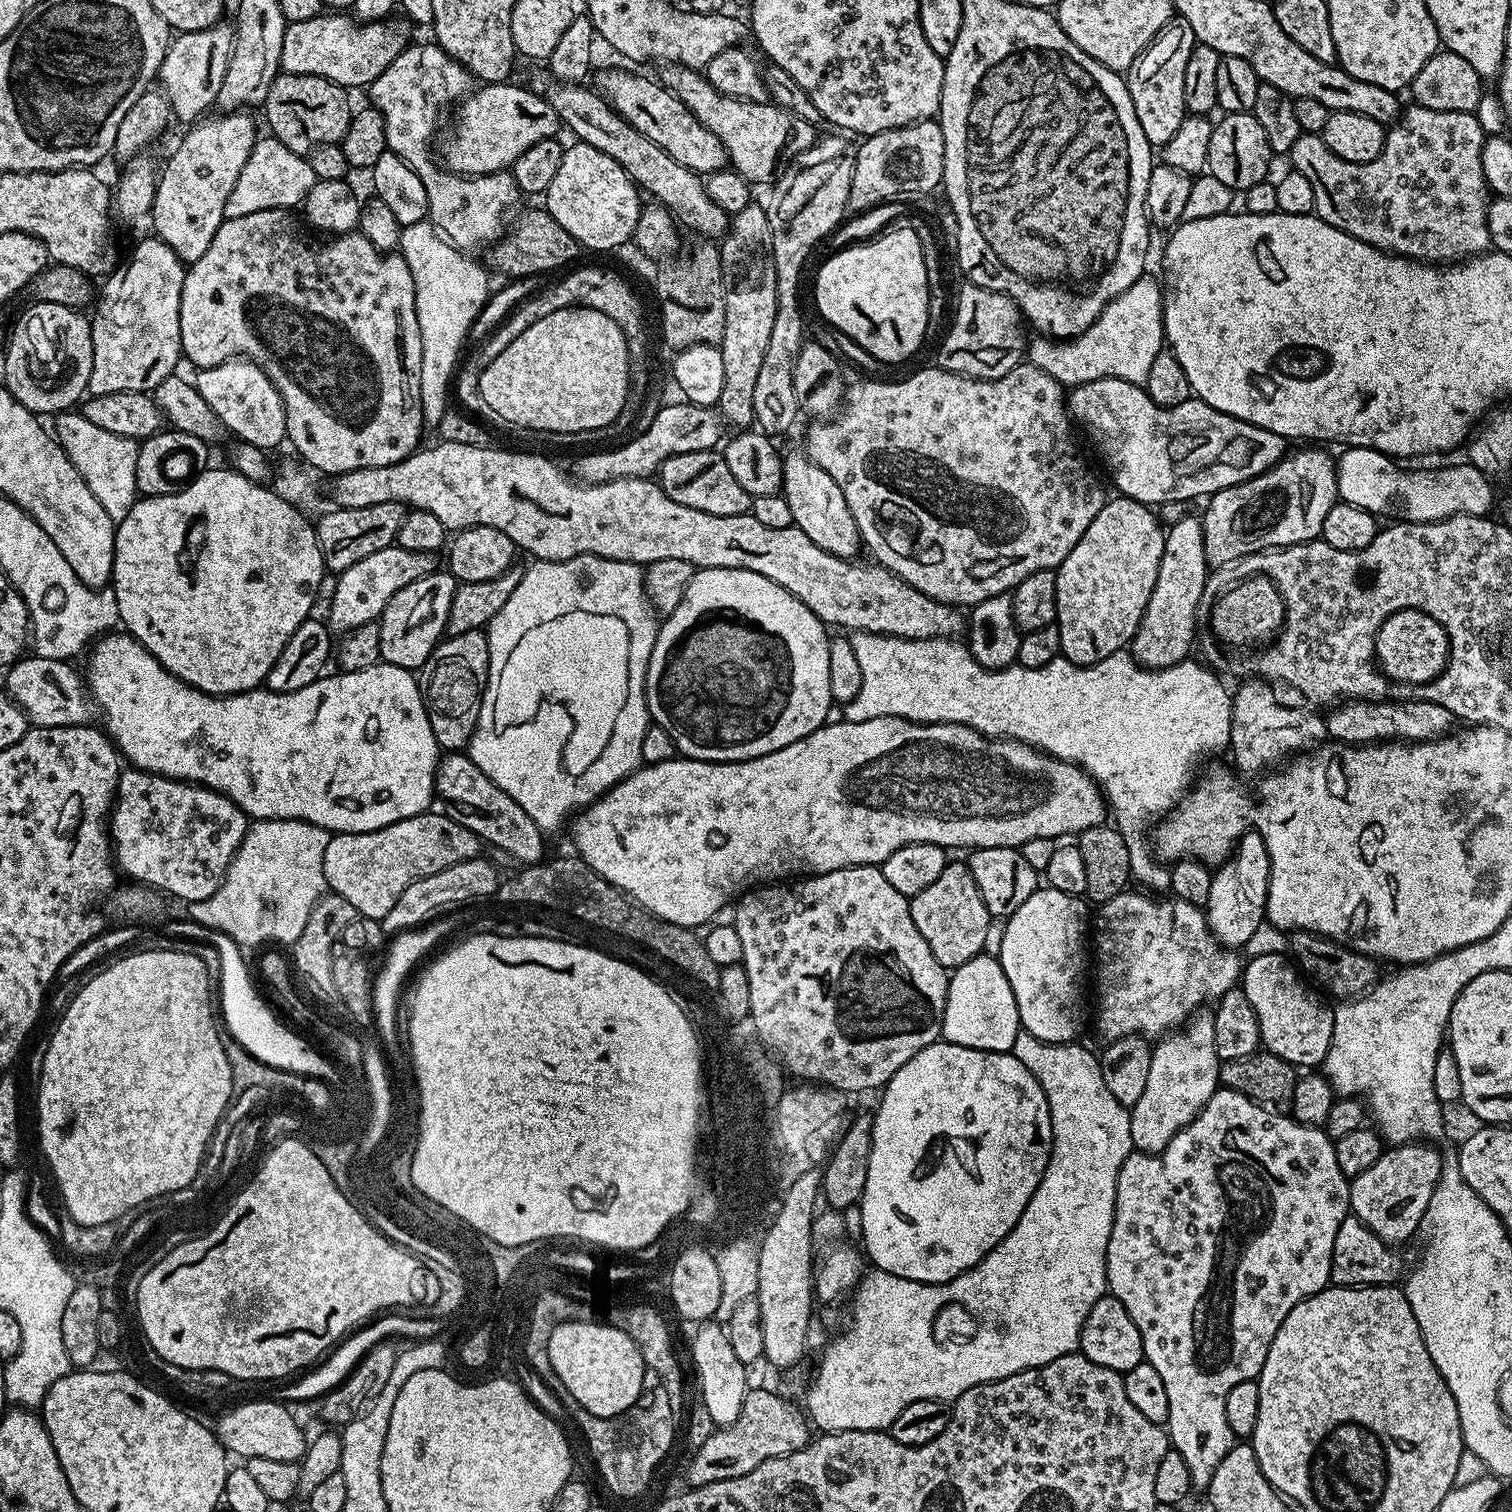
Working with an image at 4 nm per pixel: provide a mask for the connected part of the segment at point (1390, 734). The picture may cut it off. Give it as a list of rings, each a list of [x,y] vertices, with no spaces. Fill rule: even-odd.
[[[1378,700],[1375,702],[1344,702],[1341,708],[1333,707],[1332,713],[1327,713],[1326,727],[1328,735],[1333,741],[1341,744],[1374,744],[1377,742],[1419,742],[1421,740],[1438,740],[1441,736],[1449,735],[1453,731],[1454,717],[1446,706],[1438,706],[1438,702],[1429,700],[1413,700],[1411,702],[1397,702],[1394,700]]]

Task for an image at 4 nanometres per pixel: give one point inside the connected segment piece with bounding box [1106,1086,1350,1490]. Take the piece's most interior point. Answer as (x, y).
(1215, 1239)

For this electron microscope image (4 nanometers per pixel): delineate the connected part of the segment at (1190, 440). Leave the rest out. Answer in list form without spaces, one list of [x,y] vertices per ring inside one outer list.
[[[1102,378],[1094,382],[1075,385],[1075,387],[1067,393],[1066,407],[1071,419],[1075,421],[1077,425],[1084,424],[1085,430],[1092,435],[1093,442],[1100,447],[1101,454],[1108,456],[1108,468],[1112,471],[1113,482],[1116,483],[1117,489],[1115,491],[1121,496],[1129,496],[1149,506],[1161,506],[1168,503],[1178,503],[1180,501],[1193,502],[1192,500],[1198,499],[1199,496],[1201,496],[1201,498],[1207,498],[1218,490],[1229,488],[1235,484],[1241,484],[1250,478],[1254,478],[1258,474],[1262,474],[1266,470],[1270,470],[1276,463],[1283,460],[1286,455],[1286,449],[1284,449],[1284,444],[1286,445],[1285,437],[1274,434],[1262,426],[1254,426],[1250,422],[1242,422],[1222,410],[1214,410],[1214,406],[1210,406],[1206,402],[1195,398],[1182,402],[1173,408],[1163,408],[1148,397],[1147,391],[1145,391],[1141,385],[1122,382],[1122,378]]]

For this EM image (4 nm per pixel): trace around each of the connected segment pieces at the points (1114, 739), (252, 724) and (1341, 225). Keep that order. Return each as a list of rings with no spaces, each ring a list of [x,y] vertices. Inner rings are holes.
[[[853,631],[850,639],[854,646],[854,655],[858,658],[858,667],[862,670],[862,686],[849,704],[845,704],[843,707],[834,706],[830,710],[826,710],[825,724],[841,724],[845,719],[850,722],[866,722],[870,718],[886,718],[887,716],[913,720],[915,724],[968,724],[984,736],[1021,740],[1023,744],[1031,744],[1033,748],[1039,748],[1041,752],[1046,752],[1050,756],[1057,756],[1059,760],[1079,764],[1099,784],[1111,815],[1112,812],[1116,815],[1114,826],[1120,831],[1122,838],[1126,838],[1126,850],[1130,850],[1132,880],[1135,883],[1145,884],[1145,886],[1140,886],[1156,894],[1164,894],[1169,891],[1171,874],[1169,869],[1154,855],[1154,848],[1150,843],[1150,829],[1154,822],[1167,816],[1184,799],[1188,789],[1194,783],[1194,777],[1197,775],[1196,767],[1199,766],[1200,760],[1214,755],[1215,752],[1225,751],[1228,748],[1228,739],[1230,738],[1233,693],[1230,688],[1228,692],[1227,686],[1219,680],[1221,677],[1211,667],[1205,666],[1203,663],[1200,663],[1201,665],[1195,664],[1195,659],[1189,658],[1178,662],[1174,666],[1144,668],[1127,651],[1121,650],[1110,654],[1110,658],[1100,660],[1097,664],[1075,664],[1061,654],[1055,656],[1050,662],[1046,662],[1041,668],[1026,668],[1019,662],[1012,664],[1009,668],[987,668],[975,660],[972,652],[968,649],[967,643],[956,638],[904,640],[900,636],[883,636],[873,632]]]
[[[112,630],[107,634],[101,635],[99,639],[91,645],[88,656],[88,676],[86,672],[86,687],[94,701],[95,707],[104,711],[104,724],[102,728],[105,733],[110,737],[113,744],[122,753],[123,759],[127,761],[133,768],[141,768],[147,772],[157,772],[159,776],[169,776],[175,780],[187,780],[204,785],[205,788],[212,788],[216,792],[221,792],[223,796],[228,796],[235,802],[242,811],[246,813],[253,821],[257,820],[305,820],[314,826],[324,828],[329,834],[336,834],[336,832],[345,832],[351,834],[354,832],[373,832],[382,826],[390,826],[399,820],[406,818],[414,818],[420,816],[423,812],[429,811],[433,807],[432,800],[436,796],[436,765],[440,763],[442,749],[440,743],[434,738],[434,730],[430,730],[430,718],[428,711],[424,705],[424,693],[418,683],[417,677],[411,671],[402,666],[394,666],[393,664],[378,663],[374,666],[366,666],[366,670],[358,670],[357,672],[342,672],[337,671],[336,676],[325,674],[319,680],[310,682],[310,686],[302,686],[302,690],[294,690],[293,692],[269,692],[267,687],[261,686],[259,688],[252,688],[249,692],[235,692],[233,696],[211,696],[209,692],[198,690],[194,686],[190,686],[186,682],[182,682],[174,674],[170,674],[170,670],[166,670],[166,666],[162,666],[162,662],[158,662],[158,658],[154,658],[154,654],[150,654],[145,648],[136,641],[135,638],[128,635],[124,630]]]
[[[1405,107],[1400,119],[1387,129],[1384,149],[1374,162],[1346,162],[1329,150],[1323,135],[1301,134],[1290,153],[1291,167],[1306,174],[1314,190],[1315,215],[1370,246],[1421,262],[1452,262],[1489,251],[1490,193],[1482,174],[1482,146],[1486,139],[1483,126],[1475,112],[1411,107]]]

